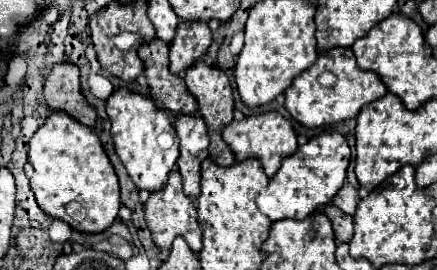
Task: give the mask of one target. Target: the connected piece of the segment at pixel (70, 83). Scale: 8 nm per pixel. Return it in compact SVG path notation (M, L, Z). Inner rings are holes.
M64 61L52 67L46 83L44 97L50 109L68 111L86 127L92 127L96 121L96 107L86 101L80 87L80 69L78 65Z

